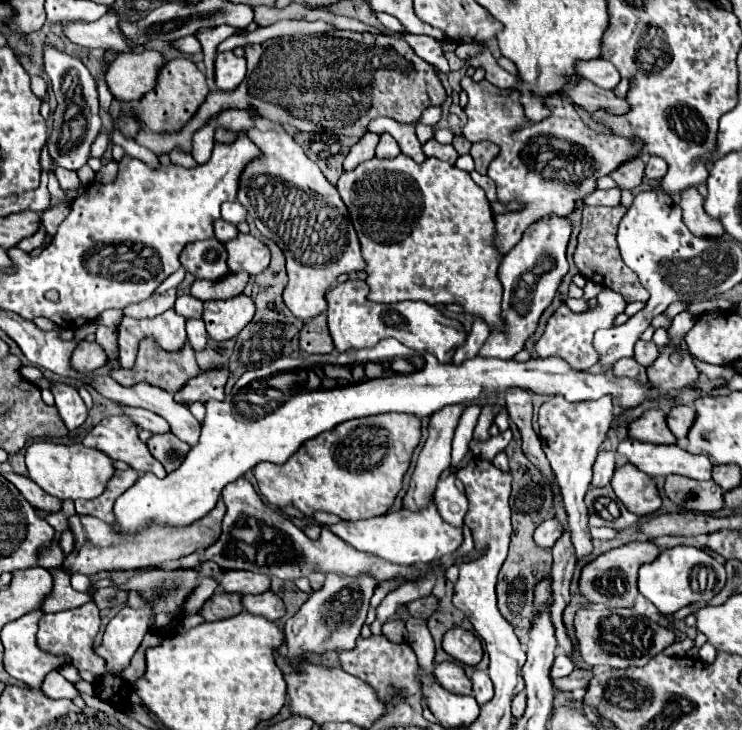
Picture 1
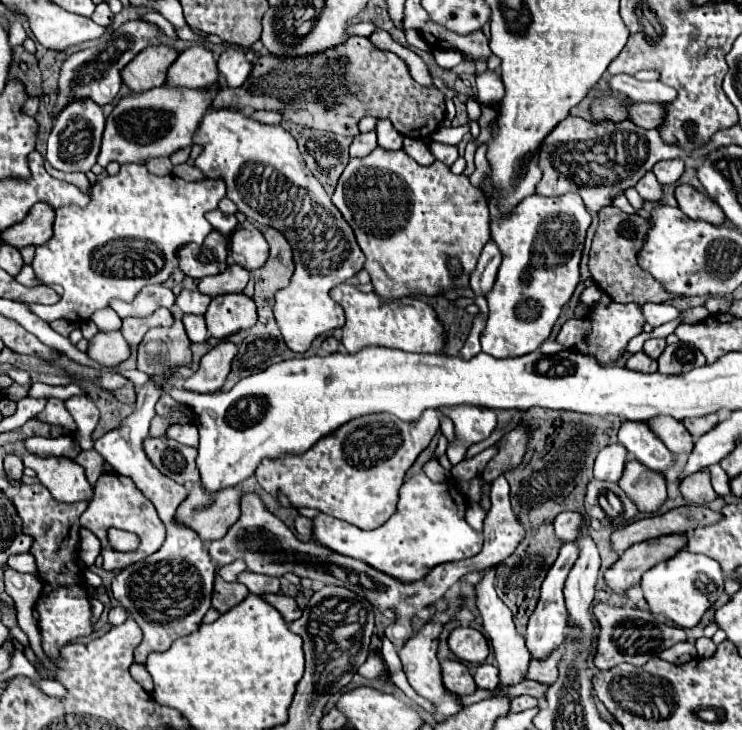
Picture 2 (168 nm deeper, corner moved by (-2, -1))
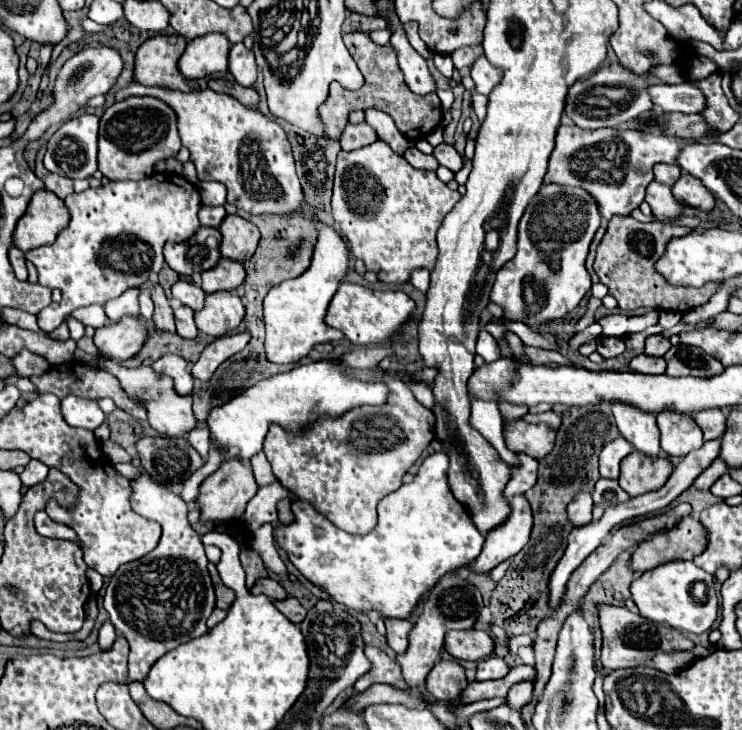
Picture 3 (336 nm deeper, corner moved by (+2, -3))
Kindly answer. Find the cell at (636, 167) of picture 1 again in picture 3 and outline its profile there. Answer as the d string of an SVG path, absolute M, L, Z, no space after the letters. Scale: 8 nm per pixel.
M652 181L646 187L646 201L658 219L676 219L680 215L680 203L674 199L668 185Z

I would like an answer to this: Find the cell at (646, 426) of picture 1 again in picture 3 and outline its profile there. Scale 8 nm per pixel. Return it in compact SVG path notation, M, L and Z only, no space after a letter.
M662 413L662 417L656 417L656 425L660 429L662 451L668 455L684 457L704 443L702 431L694 425L692 417L670 417L670 413Z

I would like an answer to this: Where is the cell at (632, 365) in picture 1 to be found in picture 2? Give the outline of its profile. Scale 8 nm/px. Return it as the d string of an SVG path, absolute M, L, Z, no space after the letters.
M640 351L640 353L630 355L630 359L626 361L626 367L634 371L642 371L642 373L654 373L658 371L658 361L650 359L644 351Z

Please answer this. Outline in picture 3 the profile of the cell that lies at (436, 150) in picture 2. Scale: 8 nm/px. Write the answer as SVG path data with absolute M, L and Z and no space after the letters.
M440 143L438 147L434 147L434 157L438 159L440 165L444 165L452 171L460 171L460 167L462 167L462 157L458 155L458 151L452 145Z

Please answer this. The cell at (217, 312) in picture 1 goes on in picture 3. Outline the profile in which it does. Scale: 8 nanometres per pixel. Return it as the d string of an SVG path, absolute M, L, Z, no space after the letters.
M218 291L206 295L202 311L196 311L196 327L200 333L224 337L234 331L244 319L242 299L232 291Z

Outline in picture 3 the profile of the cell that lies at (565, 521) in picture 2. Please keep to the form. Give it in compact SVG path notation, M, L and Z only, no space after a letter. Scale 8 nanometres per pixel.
M578 493L574 497L574 501L566 507L568 513L568 521L574 527L582 527L586 523L592 521L592 497L590 493Z

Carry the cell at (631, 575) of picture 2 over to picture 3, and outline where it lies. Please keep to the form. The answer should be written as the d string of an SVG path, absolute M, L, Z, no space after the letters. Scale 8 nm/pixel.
M684 517L670 533L648 537L630 555L628 567L634 573L644 573L672 559L692 559L706 547L706 531L694 517Z

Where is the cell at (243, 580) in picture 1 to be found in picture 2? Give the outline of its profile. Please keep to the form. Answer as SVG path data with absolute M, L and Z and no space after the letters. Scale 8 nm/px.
M244 571L244 573L238 575L238 581L244 583L250 593L256 593L256 595L278 593L280 591L280 579L278 577L270 577L270 575L258 575L258 573Z

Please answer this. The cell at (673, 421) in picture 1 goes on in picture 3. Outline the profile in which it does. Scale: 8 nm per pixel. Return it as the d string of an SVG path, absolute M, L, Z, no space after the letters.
M706 409L706 413L694 413L696 425L704 433L704 441L720 439L726 429L726 417L720 409Z

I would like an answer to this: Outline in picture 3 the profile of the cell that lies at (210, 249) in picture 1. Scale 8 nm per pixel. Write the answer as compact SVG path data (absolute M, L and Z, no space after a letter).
M200 227L186 243L166 243L164 259L176 273L192 277L218 265L222 235L216 227Z

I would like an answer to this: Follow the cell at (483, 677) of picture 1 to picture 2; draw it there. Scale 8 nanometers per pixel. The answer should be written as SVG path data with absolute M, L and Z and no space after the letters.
M482 663L474 671L474 679L476 679L476 685L480 689L496 689L498 683L500 683L500 679L498 679L498 667Z

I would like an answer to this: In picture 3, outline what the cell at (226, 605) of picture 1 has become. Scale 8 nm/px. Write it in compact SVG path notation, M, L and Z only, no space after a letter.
M212 571L212 585L214 585L214 591L216 591L216 607L220 607L220 609L226 611L234 603L234 599L236 599L234 591L222 585L222 581L220 581L220 577L218 577L216 571Z

